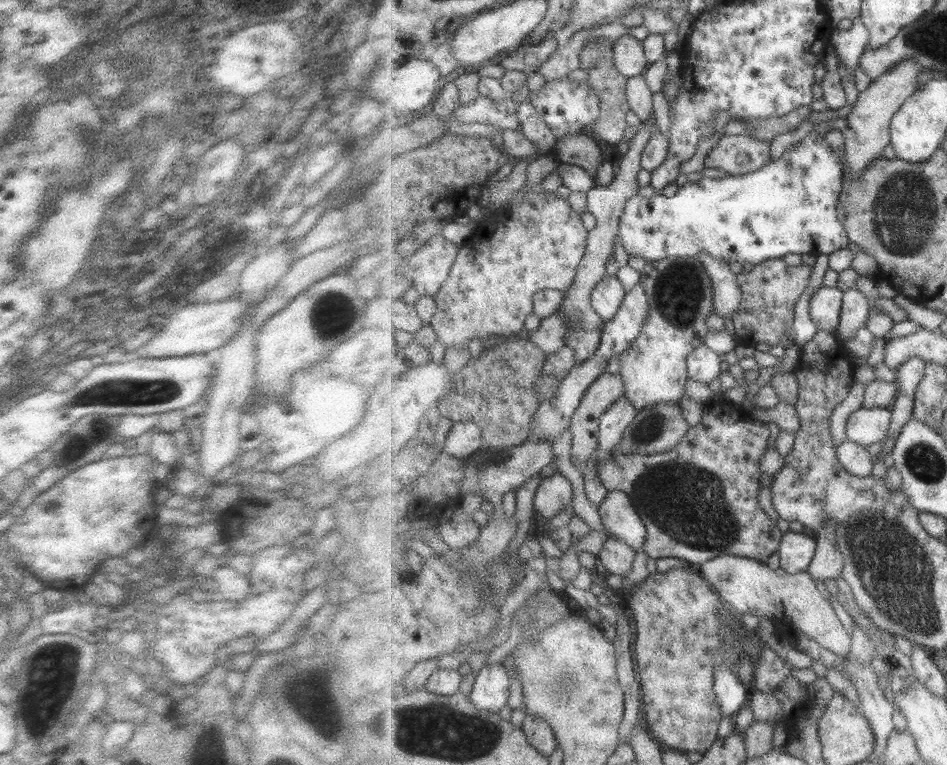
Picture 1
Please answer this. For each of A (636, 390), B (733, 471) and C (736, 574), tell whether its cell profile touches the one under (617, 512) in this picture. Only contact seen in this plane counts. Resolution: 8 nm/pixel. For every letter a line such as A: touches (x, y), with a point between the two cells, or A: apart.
A: apart
B: touches (638, 513)
C: apart

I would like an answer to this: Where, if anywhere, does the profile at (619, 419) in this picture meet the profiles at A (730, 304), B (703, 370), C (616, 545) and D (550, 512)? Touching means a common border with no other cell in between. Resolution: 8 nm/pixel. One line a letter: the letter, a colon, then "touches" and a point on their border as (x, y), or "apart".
A: apart
B: apart
C: apart
D: apart

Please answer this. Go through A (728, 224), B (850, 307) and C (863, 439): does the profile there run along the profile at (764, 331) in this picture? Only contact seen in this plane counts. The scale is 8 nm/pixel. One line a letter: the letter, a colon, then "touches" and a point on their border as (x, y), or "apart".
A: touches (766, 260)
B: apart
C: apart

